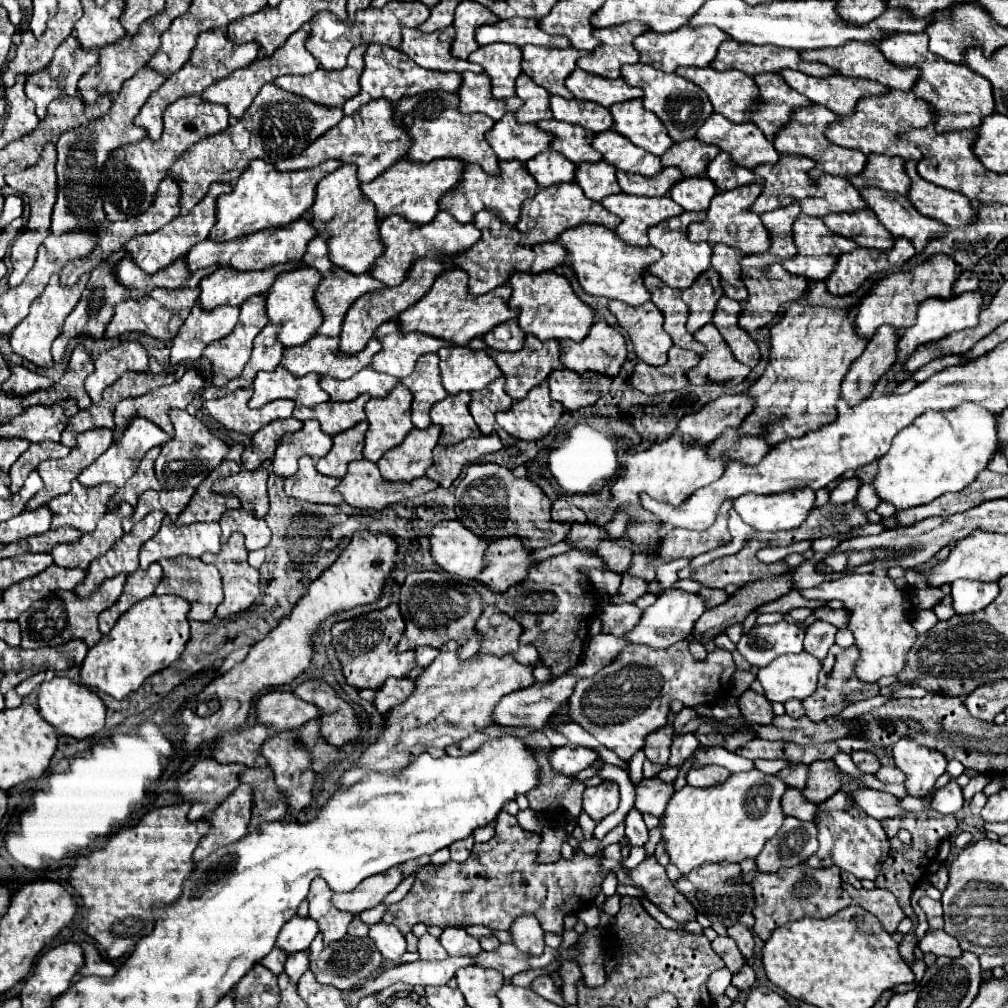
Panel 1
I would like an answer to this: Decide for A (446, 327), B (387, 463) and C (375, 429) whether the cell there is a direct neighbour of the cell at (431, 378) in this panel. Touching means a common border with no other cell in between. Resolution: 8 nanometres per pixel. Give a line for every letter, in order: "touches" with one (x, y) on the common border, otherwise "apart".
A: apart
B: touches (422, 428)
C: touches (411, 401)

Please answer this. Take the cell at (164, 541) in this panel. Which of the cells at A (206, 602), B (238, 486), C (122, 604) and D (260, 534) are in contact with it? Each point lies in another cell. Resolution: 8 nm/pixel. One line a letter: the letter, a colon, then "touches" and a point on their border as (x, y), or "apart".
A: touches (178, 555)
B: apart
C: touches (148, 566)
D: touches (220, 532)

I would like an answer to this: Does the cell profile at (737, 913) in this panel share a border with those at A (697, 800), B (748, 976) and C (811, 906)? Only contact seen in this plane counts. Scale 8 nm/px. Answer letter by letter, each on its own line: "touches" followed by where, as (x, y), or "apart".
A: touches (727, 861)
B: apart
C: touches (754, 903)

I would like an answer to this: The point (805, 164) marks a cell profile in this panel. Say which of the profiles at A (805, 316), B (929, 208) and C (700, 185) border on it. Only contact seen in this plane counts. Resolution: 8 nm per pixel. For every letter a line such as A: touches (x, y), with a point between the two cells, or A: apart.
A: apart
B: apart
C: apart

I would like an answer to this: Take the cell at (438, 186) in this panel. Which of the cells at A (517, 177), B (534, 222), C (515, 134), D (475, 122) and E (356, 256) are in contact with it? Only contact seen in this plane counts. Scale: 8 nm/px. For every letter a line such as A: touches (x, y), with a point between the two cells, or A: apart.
A: touches (452, 189)
B: apart
C: apart
D: touches (435, 159)
E: touches (370, 201)

